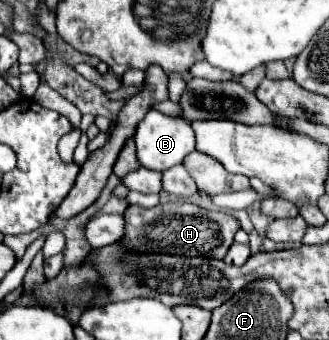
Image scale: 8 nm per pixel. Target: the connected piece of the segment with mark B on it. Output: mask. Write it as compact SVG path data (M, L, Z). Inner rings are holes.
M151 109L137 127L135 143L137 143L137 159L139 159L139 163L143 167L165 171L165 169L169 169L173 165L183 163L183 159L189 153L195 151L195 133L193 133L189 121L169 117L169 115L163 115L163 113Z

